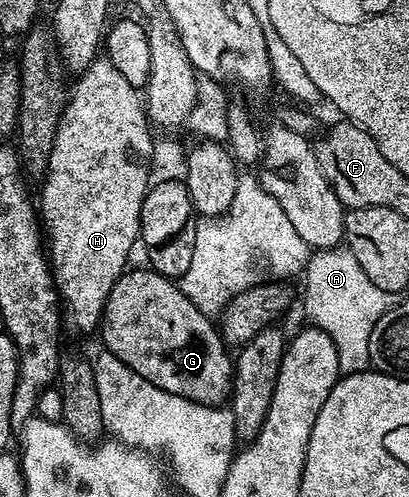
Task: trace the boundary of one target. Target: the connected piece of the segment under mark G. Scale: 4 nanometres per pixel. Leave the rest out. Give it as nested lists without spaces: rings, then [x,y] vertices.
[[[152,268],[144,269],[130,269],[123,273],[111,288],[99,325],[99,333],[101,332],[101,338],[105,341],[104,349],[130,366],[136,374],[144,376],[151,384],[163,388],[172,397],[187,398],[198,407],[217,406],[224,398],[226,401],[233,388],[234,359],[214,319],[195,308],[195,304],[191,304],[191,300],[174,279],[165,278]]]

